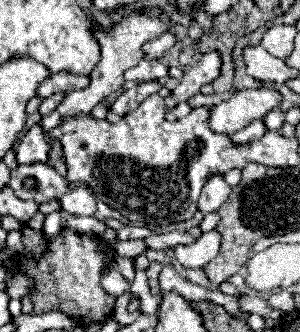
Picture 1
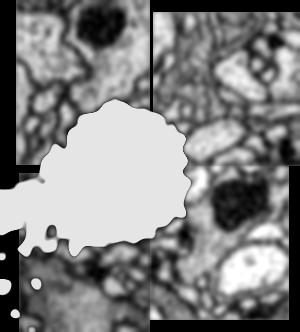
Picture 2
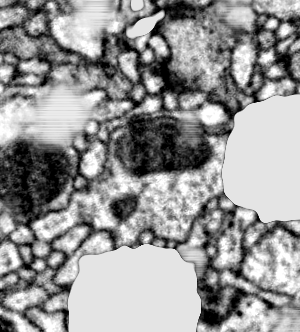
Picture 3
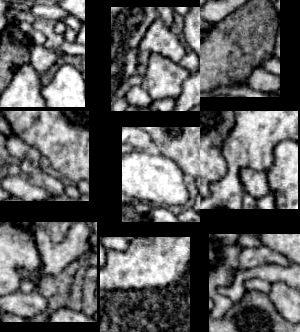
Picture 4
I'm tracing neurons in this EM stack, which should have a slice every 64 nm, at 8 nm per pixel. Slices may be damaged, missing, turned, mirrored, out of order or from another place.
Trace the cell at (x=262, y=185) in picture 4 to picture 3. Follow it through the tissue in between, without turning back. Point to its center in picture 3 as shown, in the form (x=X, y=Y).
(x=259, y=227)

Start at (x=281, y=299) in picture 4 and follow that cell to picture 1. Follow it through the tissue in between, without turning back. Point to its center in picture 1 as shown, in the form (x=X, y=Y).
(x=216, y=193)

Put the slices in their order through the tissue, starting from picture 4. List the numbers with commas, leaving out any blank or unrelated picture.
4, 2, 1, 3

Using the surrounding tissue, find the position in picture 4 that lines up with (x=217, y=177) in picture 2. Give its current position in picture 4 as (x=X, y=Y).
(x=266, y=301)

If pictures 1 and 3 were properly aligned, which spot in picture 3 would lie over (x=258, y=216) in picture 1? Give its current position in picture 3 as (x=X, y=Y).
(x=45, y=158)

